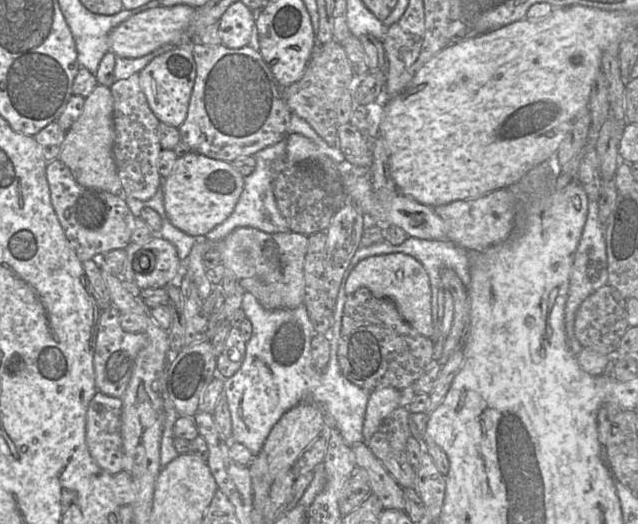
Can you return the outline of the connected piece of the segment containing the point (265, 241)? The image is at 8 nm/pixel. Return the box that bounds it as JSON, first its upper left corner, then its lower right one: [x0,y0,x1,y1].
[183,227,308,309]

